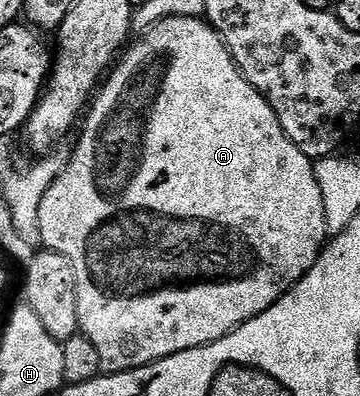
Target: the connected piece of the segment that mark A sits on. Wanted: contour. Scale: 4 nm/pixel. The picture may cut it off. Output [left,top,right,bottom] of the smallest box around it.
[37,16,327,374]

